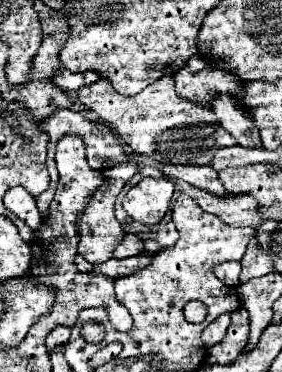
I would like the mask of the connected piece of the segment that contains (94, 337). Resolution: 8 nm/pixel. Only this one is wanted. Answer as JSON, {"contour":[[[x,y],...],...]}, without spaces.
{"contour":[[[86,322],[81,333],[88,343],[97,344],[104,338],[104,328],[98,322]]]}

